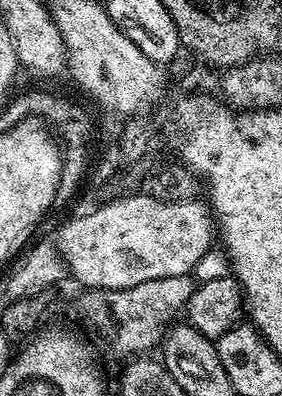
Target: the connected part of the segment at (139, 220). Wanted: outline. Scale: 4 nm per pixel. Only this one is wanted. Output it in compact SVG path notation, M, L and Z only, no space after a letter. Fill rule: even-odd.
M143 193L128 194L124 202L128 206L119 206L108 202L81 218L72 218L60 230L58 249L64 255L70 274L81 282L81 287L94 290L121 290L134 284L146 284L146 280L158 280L163 276L191 275L194 264L214 246L214 220L203 201L156 202L140 206L146 202Z

